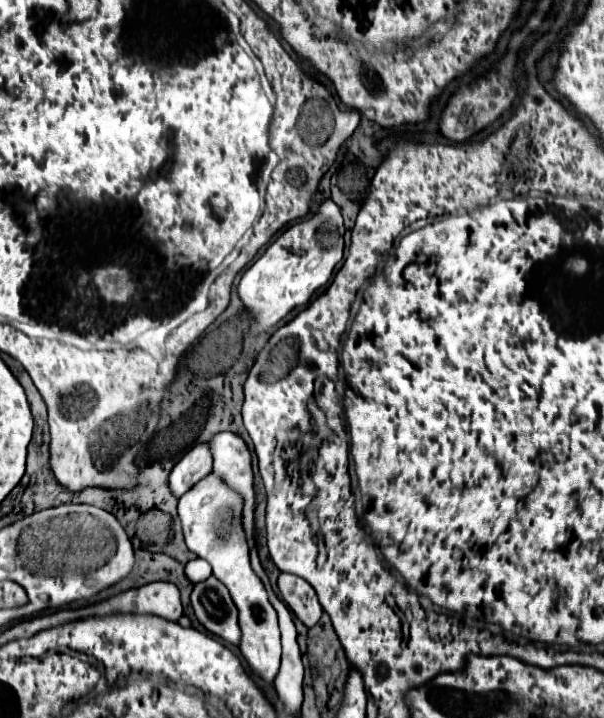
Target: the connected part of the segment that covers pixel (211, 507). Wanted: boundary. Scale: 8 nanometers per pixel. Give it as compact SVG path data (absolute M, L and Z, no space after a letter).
M209 473L179 499L179 519L189 551L193 551L197 557L205 559L213 567L213 575L227 585L231 599L239 609L239 627L243 633L239 645L241 655L247 659L251 669L257 671L257 675L271 685L281 663L277 613L267 599L267 591L261 579L251 569L249 549L241 525L241 507L241 497L221 479Z

